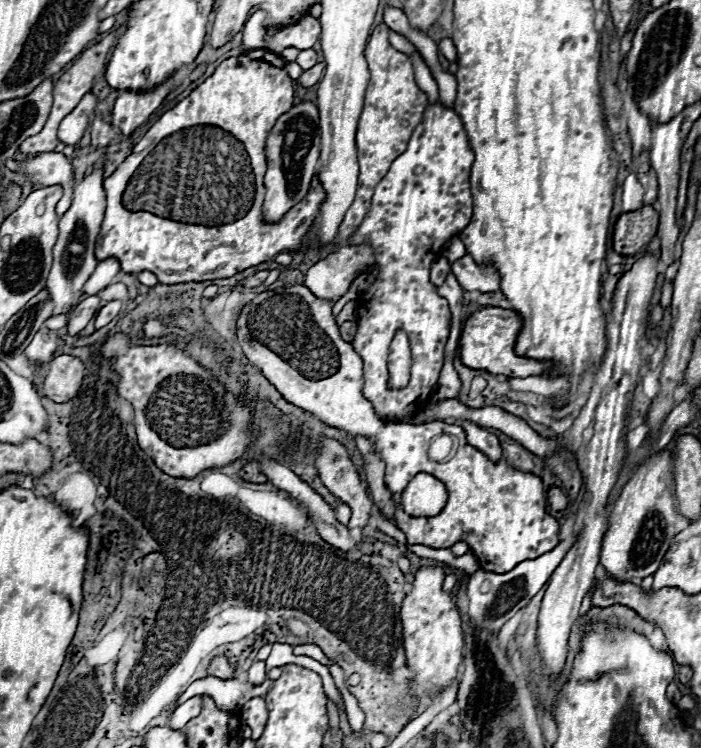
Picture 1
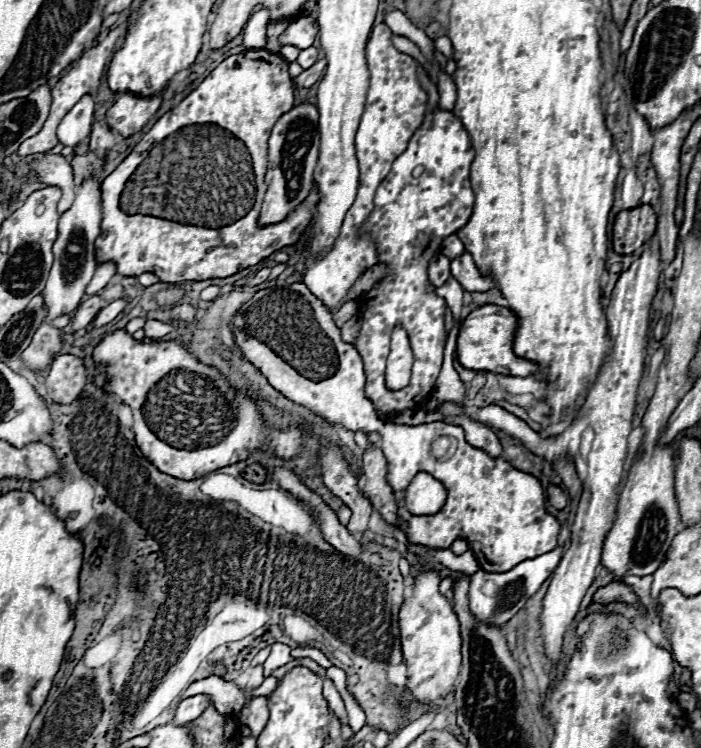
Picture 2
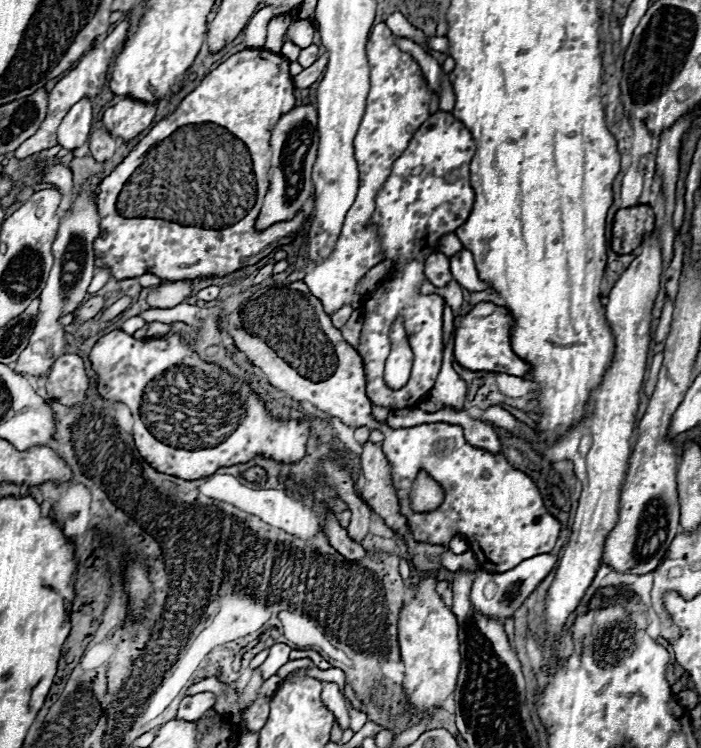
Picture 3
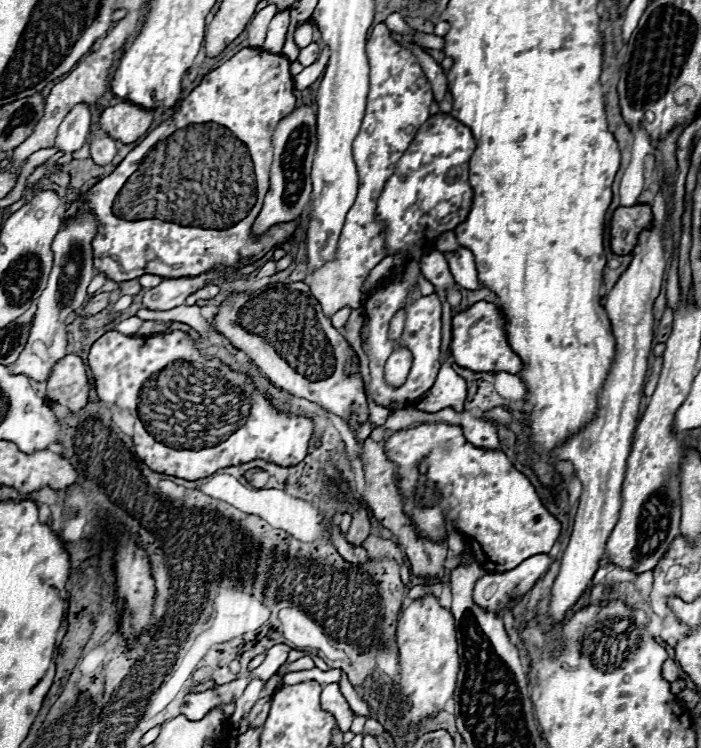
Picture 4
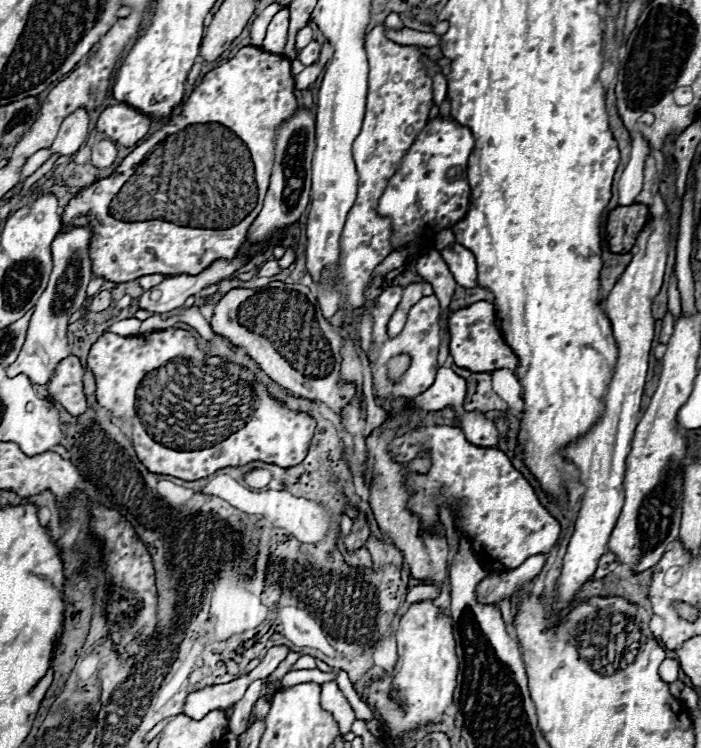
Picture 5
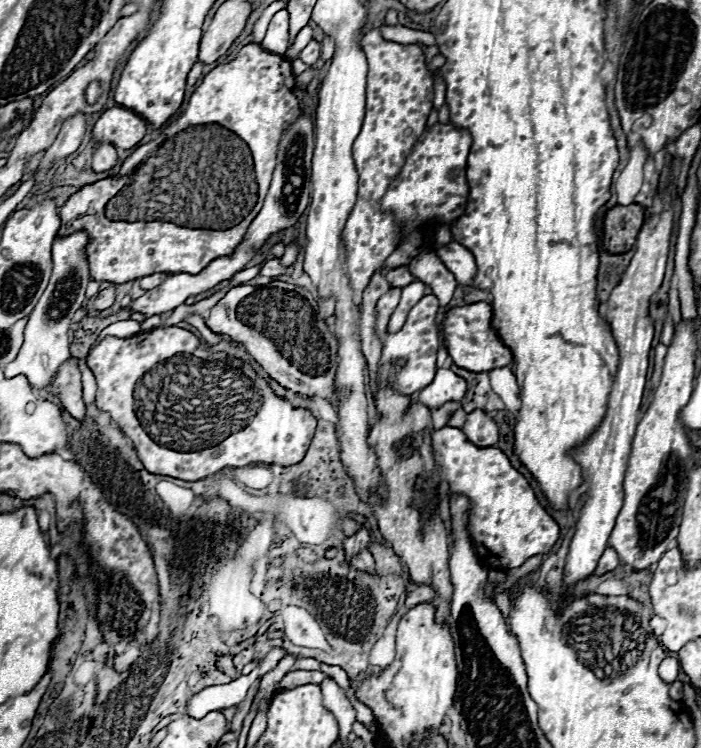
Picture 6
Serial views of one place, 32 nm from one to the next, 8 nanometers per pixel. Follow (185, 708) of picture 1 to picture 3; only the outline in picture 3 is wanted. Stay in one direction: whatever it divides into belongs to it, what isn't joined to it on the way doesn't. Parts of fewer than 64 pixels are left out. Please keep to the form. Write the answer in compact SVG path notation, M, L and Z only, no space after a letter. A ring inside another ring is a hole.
M202 692L202 694L194 694L194 696L186 696L180 704L178 710L178 718L182 720L200 720L210 708L214 708L216 704L216 696L212 692Z

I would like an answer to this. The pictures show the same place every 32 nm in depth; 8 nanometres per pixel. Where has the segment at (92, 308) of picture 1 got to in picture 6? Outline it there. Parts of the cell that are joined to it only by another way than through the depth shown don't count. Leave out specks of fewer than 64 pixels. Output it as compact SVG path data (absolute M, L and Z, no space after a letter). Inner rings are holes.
M116 284L110 286L110 288L106 288L106 290L102 290L102 292L94 298L94 310L104 310L104 308L112 306L114 298L116 298Z

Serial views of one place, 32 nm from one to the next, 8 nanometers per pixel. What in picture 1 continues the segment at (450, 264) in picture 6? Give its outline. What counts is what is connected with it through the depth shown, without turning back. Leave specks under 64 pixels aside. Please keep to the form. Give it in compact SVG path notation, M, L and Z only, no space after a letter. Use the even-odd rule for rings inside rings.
M464 254L460 260L452 264L452 274L460 282L460 286L468 292L478 290L478 292L494 292L500 290L500 280L498 274L492 266L478 266L470 254Z

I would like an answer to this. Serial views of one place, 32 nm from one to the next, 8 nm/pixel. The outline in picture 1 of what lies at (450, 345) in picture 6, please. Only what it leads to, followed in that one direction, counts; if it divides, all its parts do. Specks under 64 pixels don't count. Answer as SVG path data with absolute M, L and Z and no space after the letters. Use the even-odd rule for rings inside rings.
M486 306L468 316L460 334L460 356L462 364L472 370L486 370L492 374L502 374L508 378L540 376L550 370L550 362L538 362L524 356L516 356L514 342L522 328L522 318L514 310L504 310L498 306Z

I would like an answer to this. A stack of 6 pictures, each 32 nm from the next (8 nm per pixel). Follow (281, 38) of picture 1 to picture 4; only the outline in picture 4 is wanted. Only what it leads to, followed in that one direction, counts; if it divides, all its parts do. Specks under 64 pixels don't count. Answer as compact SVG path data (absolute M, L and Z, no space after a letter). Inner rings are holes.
M302 24L300 28L296 28L294 40L296 40L298 48L306 48L312 42L312 28L310 28L310 24Z

